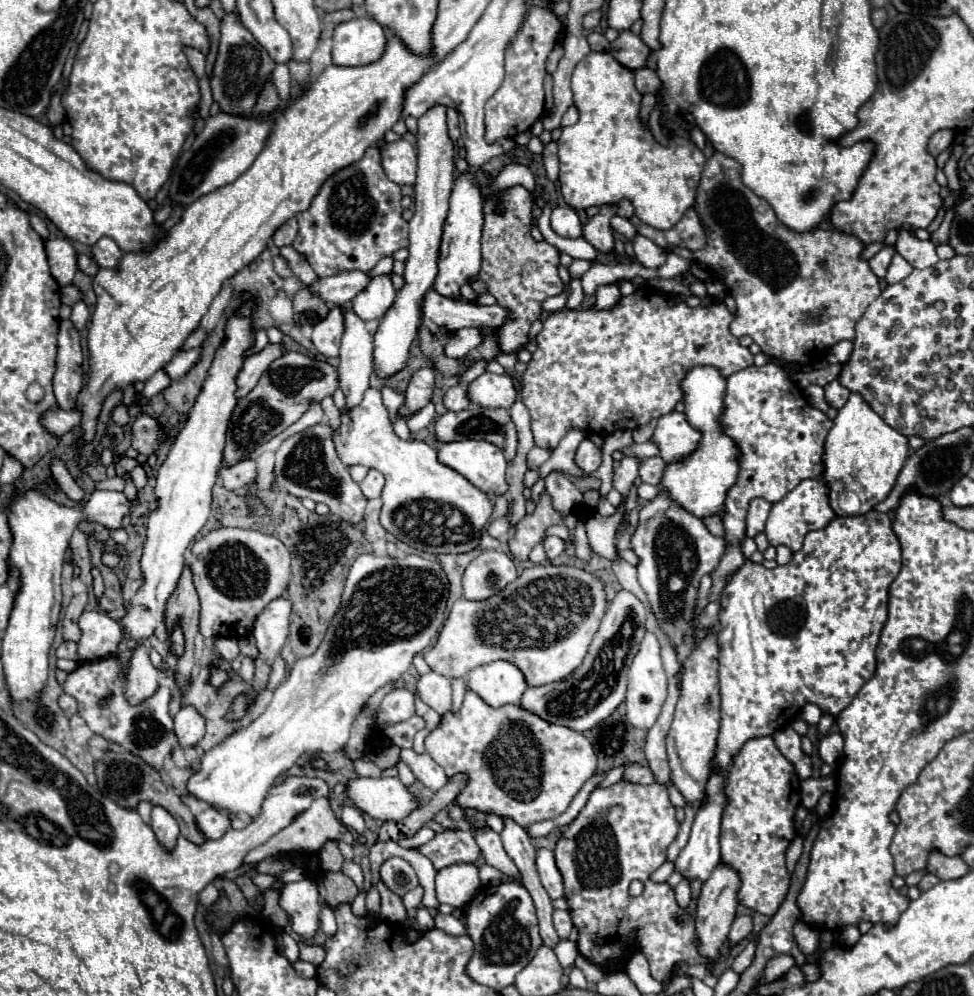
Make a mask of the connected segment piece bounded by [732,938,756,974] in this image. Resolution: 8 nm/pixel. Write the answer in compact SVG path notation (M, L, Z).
M752 938L750 940L750 944L734 958L734 962L732 962L732 970L734 972L744 972L750 964L752 964L752 958L754 958L754 944L756 944L756 938Z

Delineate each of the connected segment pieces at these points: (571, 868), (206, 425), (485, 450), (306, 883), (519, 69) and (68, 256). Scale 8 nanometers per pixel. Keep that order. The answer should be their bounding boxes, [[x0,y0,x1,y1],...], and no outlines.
[[554,780,712,980],[120,298,256,672],[438,440,508,494],[278,878,320,938],[486,6,562,144],[46,238,76,286]]

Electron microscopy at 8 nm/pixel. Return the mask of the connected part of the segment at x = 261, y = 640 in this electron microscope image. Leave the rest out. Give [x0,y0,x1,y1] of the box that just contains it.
[252,594,292,694]

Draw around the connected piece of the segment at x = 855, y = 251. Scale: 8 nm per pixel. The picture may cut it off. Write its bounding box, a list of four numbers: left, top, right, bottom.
[674,152,880,366]

